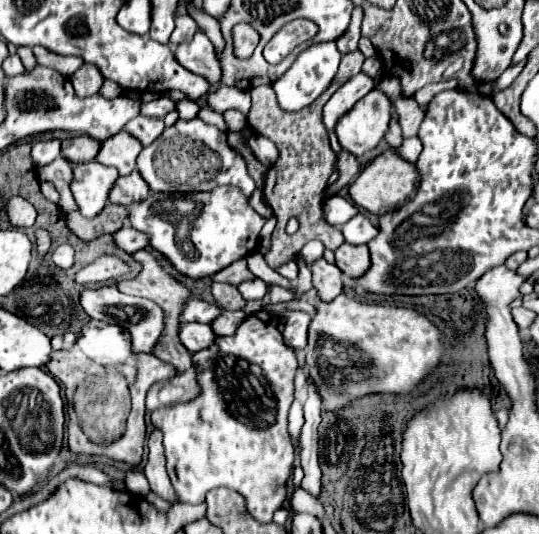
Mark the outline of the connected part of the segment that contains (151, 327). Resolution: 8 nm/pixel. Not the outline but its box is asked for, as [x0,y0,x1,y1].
[81,286,165,354]

